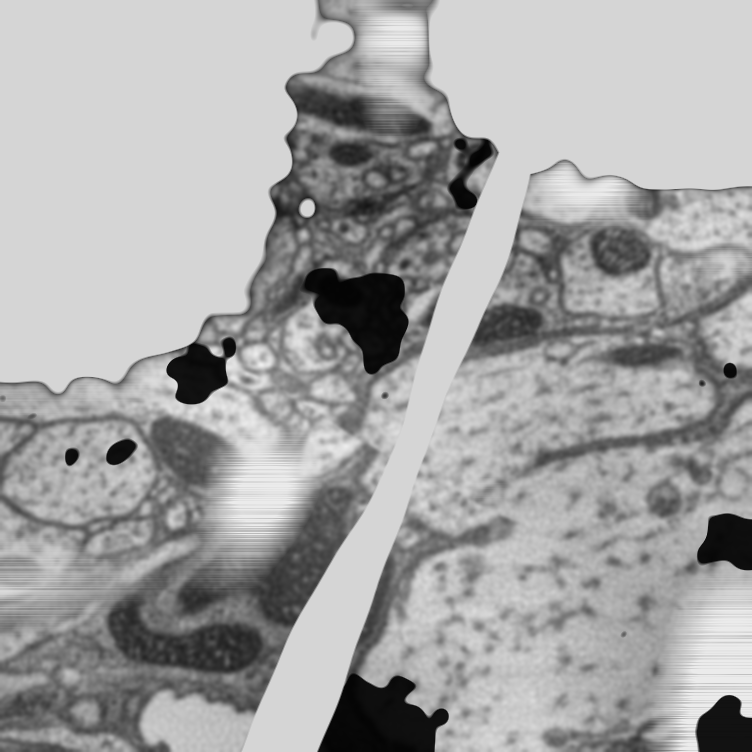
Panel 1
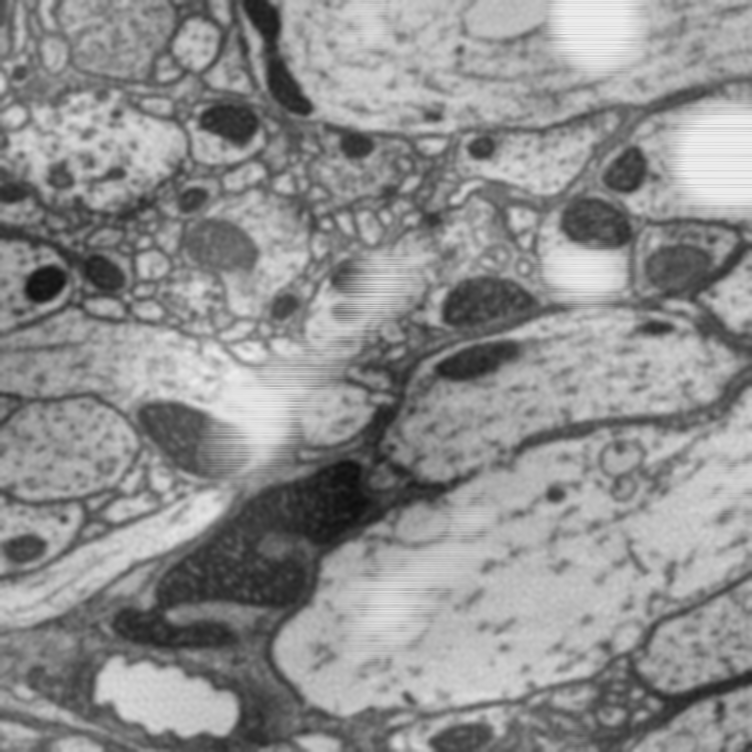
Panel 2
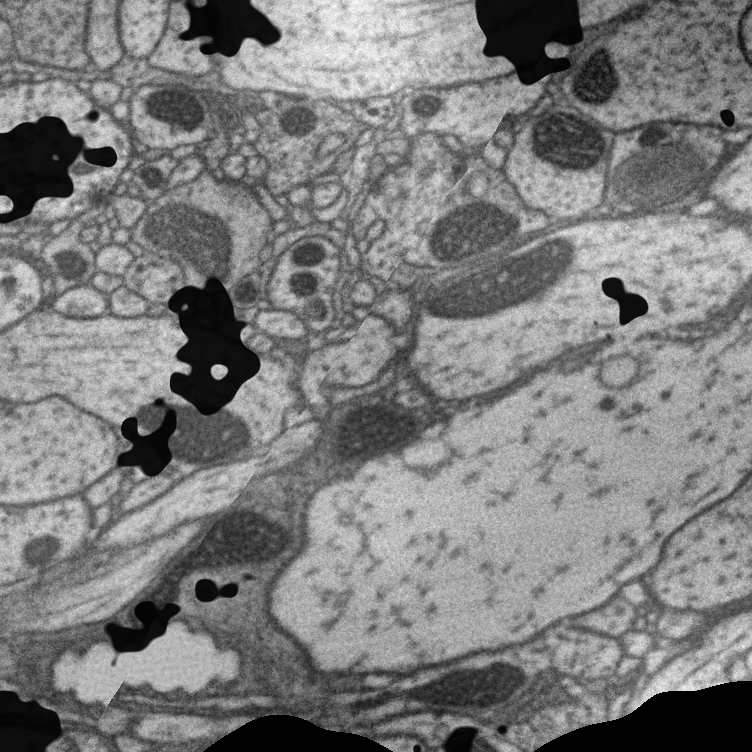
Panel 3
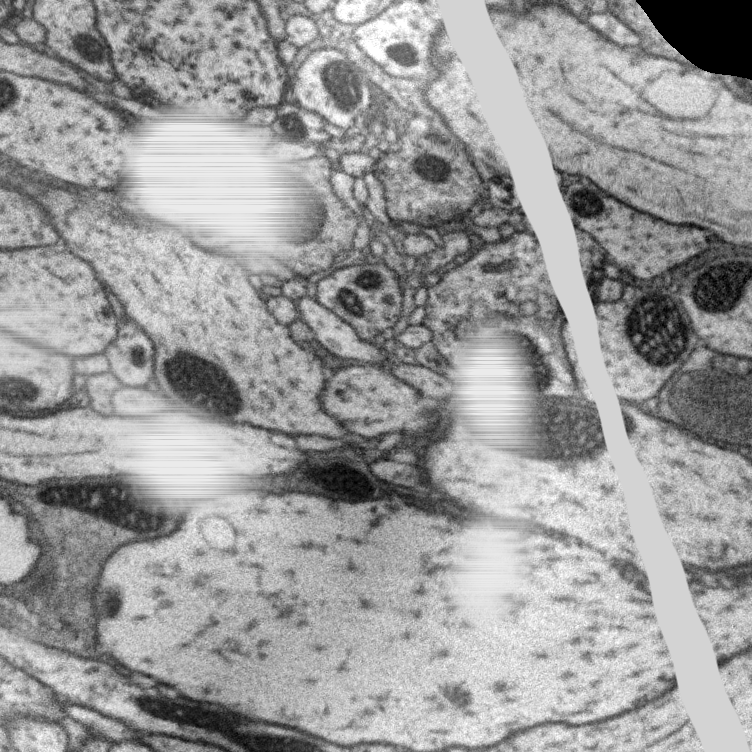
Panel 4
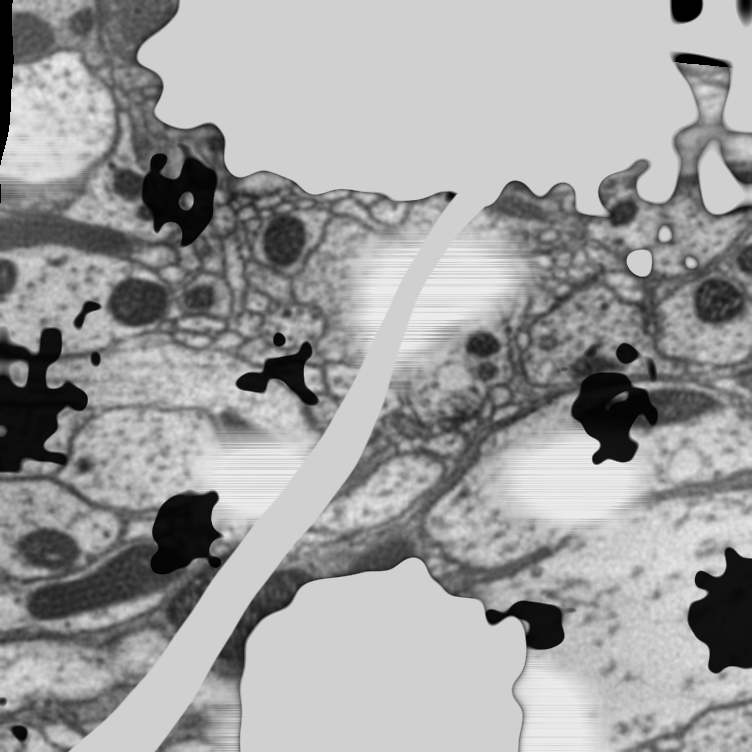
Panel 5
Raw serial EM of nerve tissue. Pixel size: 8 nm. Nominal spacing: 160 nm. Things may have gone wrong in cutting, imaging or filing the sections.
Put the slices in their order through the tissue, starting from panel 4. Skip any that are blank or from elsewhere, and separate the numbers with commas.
4, 3, 2, 1, 5

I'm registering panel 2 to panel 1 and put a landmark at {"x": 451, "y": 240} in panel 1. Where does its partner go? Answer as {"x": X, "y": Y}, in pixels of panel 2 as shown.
{"x": 475, "y": 233}

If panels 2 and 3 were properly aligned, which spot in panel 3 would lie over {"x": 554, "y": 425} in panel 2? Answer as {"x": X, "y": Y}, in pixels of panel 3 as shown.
{"x": 552, "y": 345}

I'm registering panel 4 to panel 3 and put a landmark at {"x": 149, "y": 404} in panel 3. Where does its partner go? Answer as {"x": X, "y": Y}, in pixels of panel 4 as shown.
{"x": 168, "y": 323}

